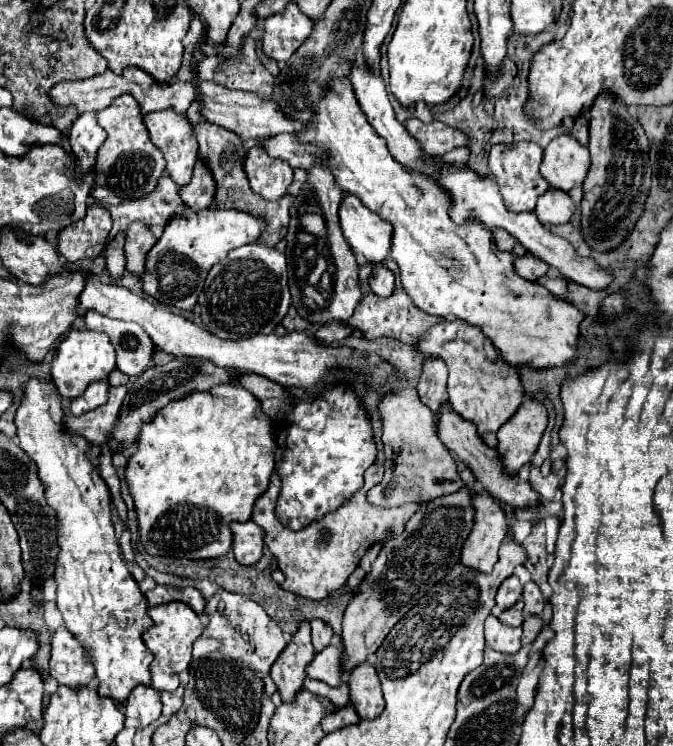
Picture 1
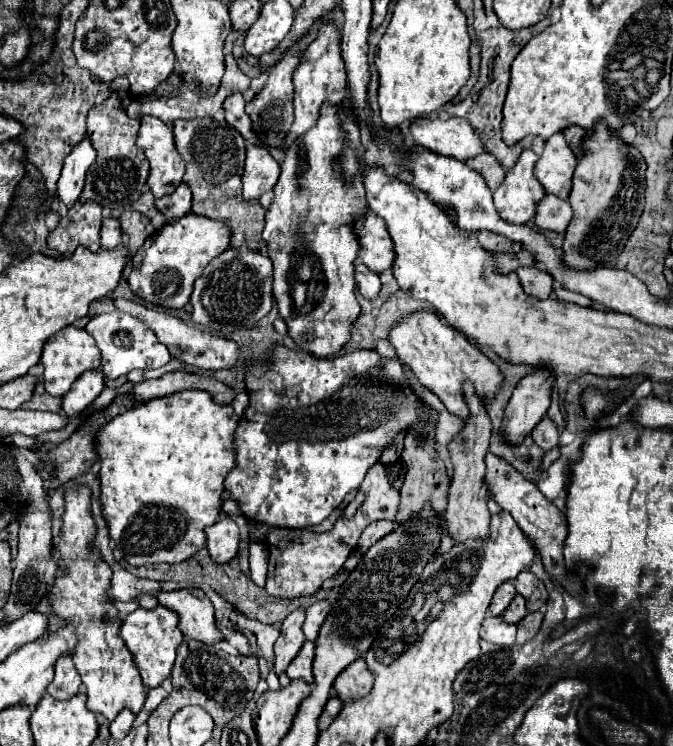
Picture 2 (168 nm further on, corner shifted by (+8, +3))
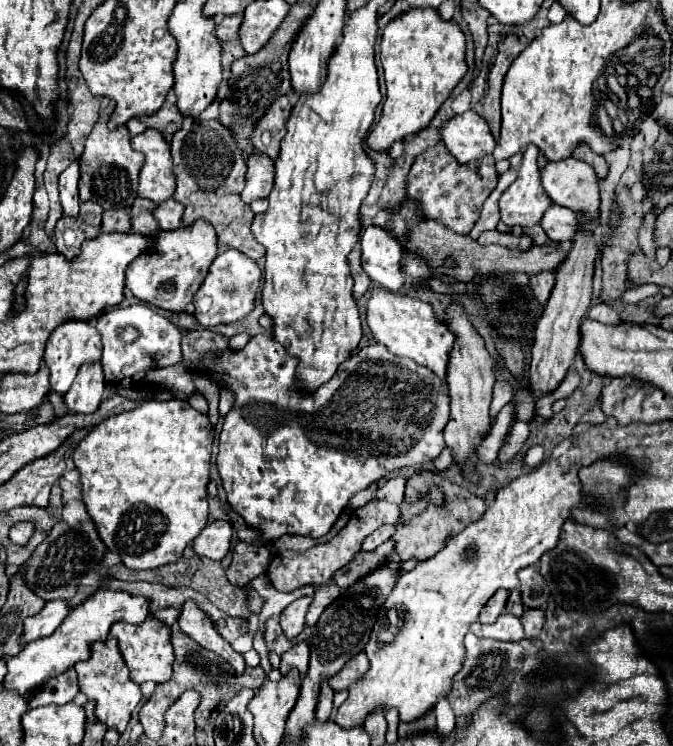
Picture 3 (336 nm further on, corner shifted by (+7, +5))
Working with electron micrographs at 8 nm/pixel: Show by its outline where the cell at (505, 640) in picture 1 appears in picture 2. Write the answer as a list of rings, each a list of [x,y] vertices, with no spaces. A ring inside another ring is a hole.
[[[486,616],[482,622],[480,638],[492,642],[492,644],[514,644],[516,638],[516,624],[504,622],[500,616]]]

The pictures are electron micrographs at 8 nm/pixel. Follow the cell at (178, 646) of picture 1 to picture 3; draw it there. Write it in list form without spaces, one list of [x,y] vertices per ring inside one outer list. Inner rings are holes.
[[[147,618],[145,622],[133,626],[133,624],[125,624],[125,622],[117,622],[111,626],[111,636],[115,636],[119,640],[119,650],[125,658],[125,664],[131,672],[131,680],[137,682],[137,684],[143,684],[143,682],[165,682],[171,678],[173,670],[173,646],[169,644],[169,634],[171,634],[171,628],[157,620],[157,618]]]

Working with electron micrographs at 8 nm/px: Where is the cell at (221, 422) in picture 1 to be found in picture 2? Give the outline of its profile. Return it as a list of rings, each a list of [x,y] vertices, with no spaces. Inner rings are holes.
[[[184,390],[176,392],[172,396],[164,396],[160,400],[148,400],[124,414],[118,414],[112,418],[100,432],[96,432],[96,454],[100,458],[100,502],[102,502],[102,516],[108,522],[110,538],[112,542],[122,550],[124,560],[130,566],[144,566],[144,564],[178,564],[188,560],[192,554],[196,554],[198,548],[204,546],[204,528],[214,524],[220,518],[220,504],[222,504],[222,494],[224,494],[224,476],[228,470],[232,470],[234,456],[232,456],[232,432],[236,430],[238,416],[234,414],[232,406],[216,404],[208,396],[208,392],[202,390]]]

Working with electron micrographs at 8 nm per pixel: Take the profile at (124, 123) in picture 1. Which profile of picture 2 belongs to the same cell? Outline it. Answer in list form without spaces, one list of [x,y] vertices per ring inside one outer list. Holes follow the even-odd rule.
[[[112,94],[106,102],[94,106],[88,112],[88,140],[96,148],[96,162],[86,174],[86,186],[80,194],[80,202],[96,202],[106,210],[126,210],[130,208],[144,192],[148,178],[148,160],[140,148],[136,148],[140,122],[130,120],[120,108],[118,94]]]

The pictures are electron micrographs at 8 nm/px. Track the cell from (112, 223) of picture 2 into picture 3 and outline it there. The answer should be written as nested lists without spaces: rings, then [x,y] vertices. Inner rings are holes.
[[[113,208],[113,210],[103,212],[101,232],[129,232],[129,230],[131,230],[131,222],[125,210]]]

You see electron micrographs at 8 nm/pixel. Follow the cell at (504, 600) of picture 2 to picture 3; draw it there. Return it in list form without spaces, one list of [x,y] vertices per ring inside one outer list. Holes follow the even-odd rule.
[[[501,588],[493,594],[493,598],[483,606],[481,614],[479,614],[479,622],[481,624],[493,624],[497,620],[497,616],[505,610],[505,604],[509,600],[509,590]]]

